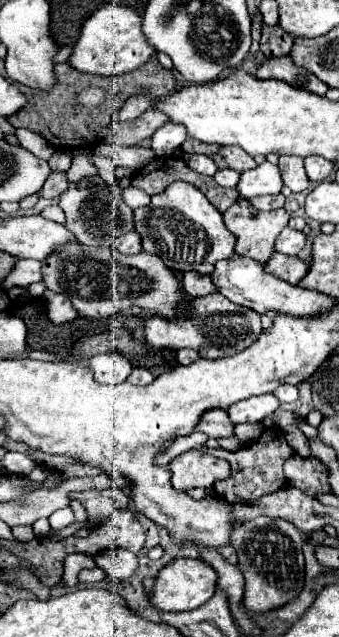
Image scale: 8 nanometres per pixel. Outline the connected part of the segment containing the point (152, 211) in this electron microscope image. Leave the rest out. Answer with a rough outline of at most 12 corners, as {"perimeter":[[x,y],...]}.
{"perimeter":[[194,185],[134,211],[142,249],[210,275],[236,237]]}

